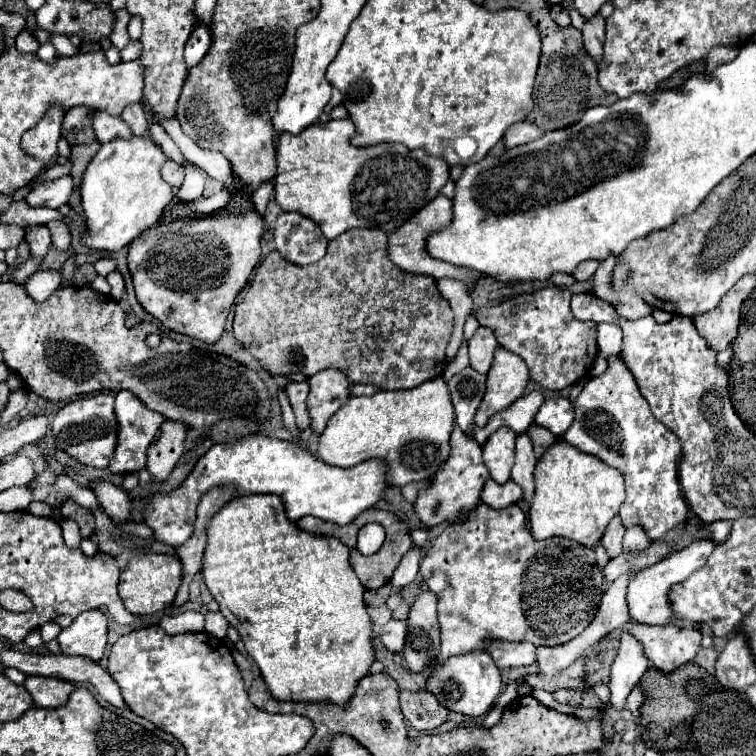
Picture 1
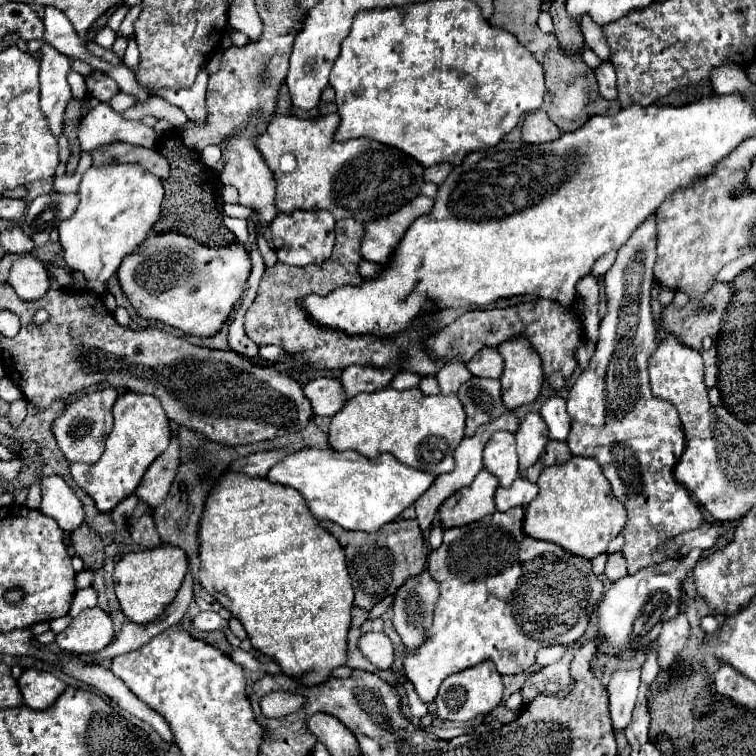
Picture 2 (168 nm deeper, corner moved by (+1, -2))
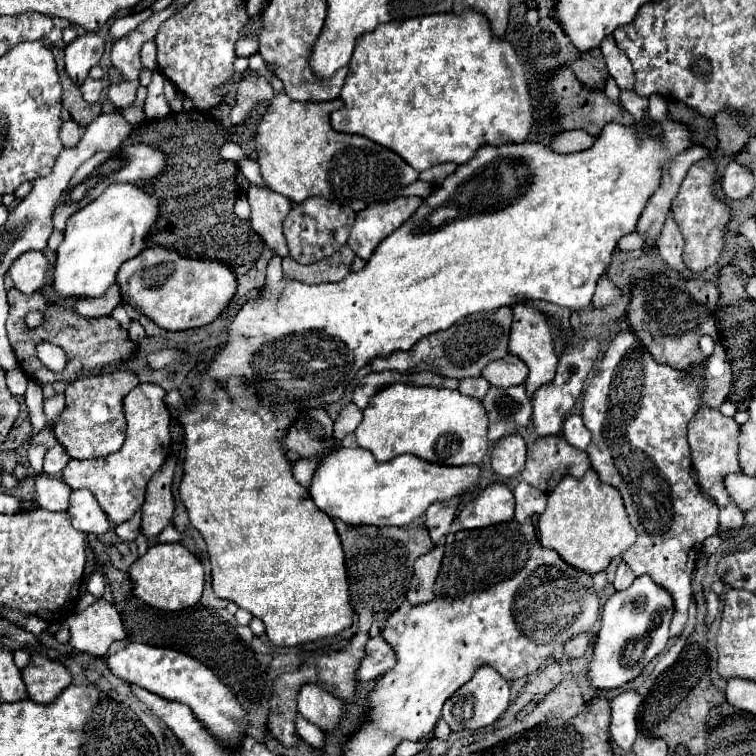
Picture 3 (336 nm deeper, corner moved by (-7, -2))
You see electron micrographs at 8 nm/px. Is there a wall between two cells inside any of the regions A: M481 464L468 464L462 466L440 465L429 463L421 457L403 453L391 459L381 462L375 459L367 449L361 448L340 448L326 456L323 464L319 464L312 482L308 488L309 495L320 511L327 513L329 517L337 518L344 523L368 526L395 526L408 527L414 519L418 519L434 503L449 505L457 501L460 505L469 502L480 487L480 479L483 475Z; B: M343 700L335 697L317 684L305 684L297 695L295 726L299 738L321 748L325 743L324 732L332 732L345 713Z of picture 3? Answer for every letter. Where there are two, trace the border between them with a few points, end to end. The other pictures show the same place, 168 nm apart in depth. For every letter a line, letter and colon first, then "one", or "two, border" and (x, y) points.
A: one
B: two, border (297, 712), (310, 721), (323, 730)

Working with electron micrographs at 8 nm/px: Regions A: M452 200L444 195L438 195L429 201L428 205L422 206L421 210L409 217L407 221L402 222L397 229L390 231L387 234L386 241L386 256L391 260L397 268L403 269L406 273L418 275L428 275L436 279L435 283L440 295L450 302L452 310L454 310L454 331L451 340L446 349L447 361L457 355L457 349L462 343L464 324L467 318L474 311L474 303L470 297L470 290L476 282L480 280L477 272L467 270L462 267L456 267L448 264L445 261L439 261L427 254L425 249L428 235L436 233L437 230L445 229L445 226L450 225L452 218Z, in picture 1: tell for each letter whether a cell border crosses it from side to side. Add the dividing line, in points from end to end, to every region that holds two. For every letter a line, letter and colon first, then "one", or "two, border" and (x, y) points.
A: two, border (436, 280), (442, 276), (456, 278), (470, 289)

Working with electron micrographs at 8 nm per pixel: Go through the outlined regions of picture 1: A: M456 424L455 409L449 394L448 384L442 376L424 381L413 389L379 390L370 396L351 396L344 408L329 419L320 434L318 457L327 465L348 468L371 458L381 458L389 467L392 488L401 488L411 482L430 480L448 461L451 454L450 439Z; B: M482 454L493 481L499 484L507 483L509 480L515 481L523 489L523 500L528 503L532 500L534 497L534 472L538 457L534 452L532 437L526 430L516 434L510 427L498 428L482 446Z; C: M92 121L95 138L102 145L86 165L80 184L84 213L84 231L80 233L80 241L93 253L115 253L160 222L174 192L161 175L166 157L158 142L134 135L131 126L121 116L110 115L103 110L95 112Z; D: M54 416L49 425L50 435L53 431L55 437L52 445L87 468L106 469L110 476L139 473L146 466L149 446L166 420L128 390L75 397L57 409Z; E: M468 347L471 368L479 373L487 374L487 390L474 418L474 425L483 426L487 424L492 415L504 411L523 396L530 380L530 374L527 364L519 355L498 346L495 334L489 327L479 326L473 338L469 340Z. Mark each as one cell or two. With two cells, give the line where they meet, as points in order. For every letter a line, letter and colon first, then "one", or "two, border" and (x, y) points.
A: one
B: two, border (517, 434), (514, 441), (514, 461), (511, 467), (511, 479)
C: two, border (134, 135), (128, 139), (114, 138), (102, 144)
D: two, border (114, 393), (113, 410), (117, 426), (116, 443), (106, 468)
E: two, border (497, 345), (493, 351), (493, 359), (487, 373)

